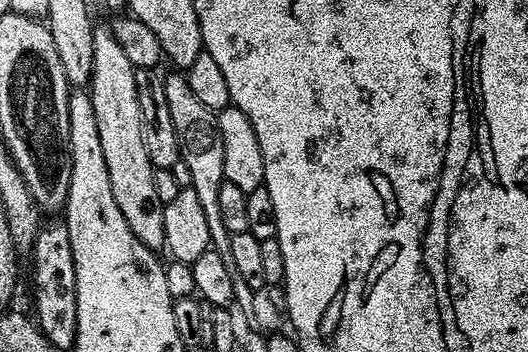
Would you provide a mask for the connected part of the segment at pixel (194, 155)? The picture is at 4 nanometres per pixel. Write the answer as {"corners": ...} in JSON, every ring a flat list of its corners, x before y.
{"corners":[[171,71,162,78,164,83,164,99,168,99,168,115,172,115,172,131,176,131,178,144,178,160,183,161,192,174,192,183,189,188,196,191,200,199,200,207,208,218,210,244,224,259,224,264,230,273,236,274,236,263,232,263,232,243,230,232,224,227,224,219,220,219,220,187,225,181,224,175,224,139,220,139,220,127,215,110,204,107,192,87,188,87,185,72]]}

